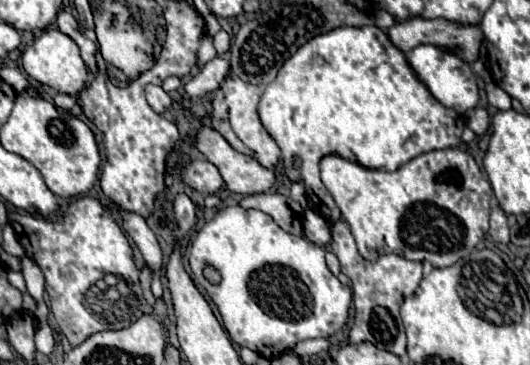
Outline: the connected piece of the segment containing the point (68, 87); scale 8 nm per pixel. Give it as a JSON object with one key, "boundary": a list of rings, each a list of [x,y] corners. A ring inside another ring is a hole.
{"boundary":[[[60,30],[42,32],[34,40],[34,44],[30,48],[26,48],[26,52],[22,54],[22,62],[24,62],[24,70],[28,72],[28,76],[32,76],[34,80],[38,80],[44,86],[50,86],[56,92],[66,92],[66,94],[74,96],[86,86],[86,80],[88,80],[88,70],[78,52],[78,46],[74,44],[74,40],[70,40]]]}

